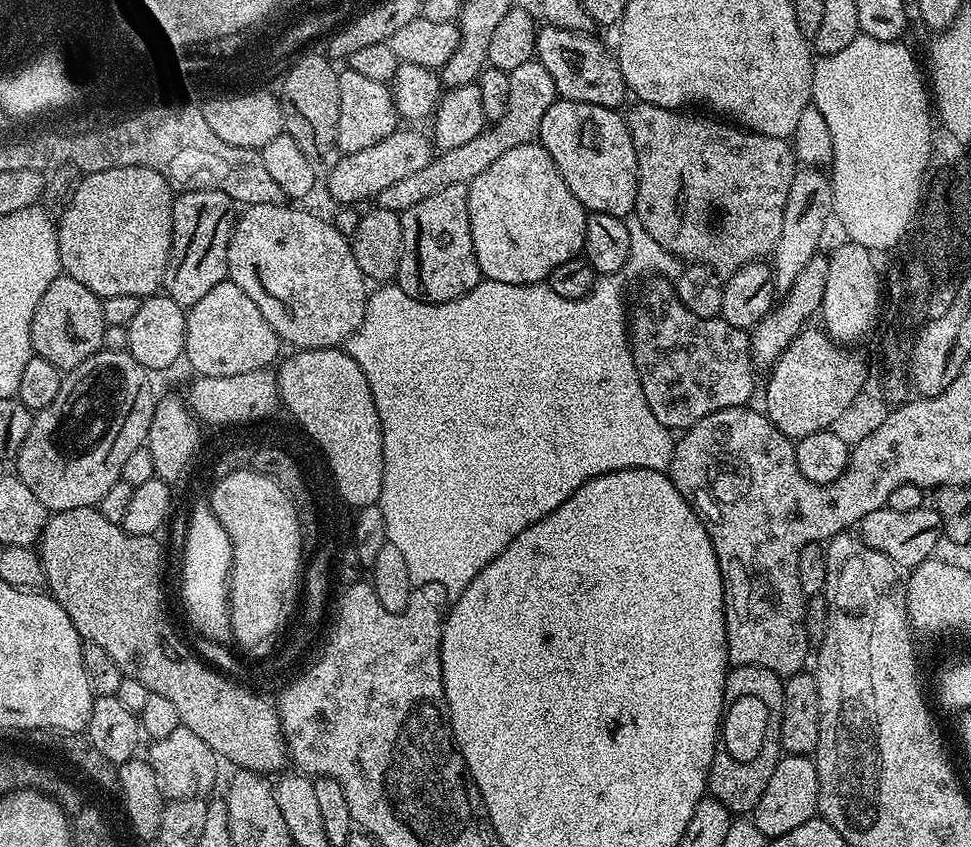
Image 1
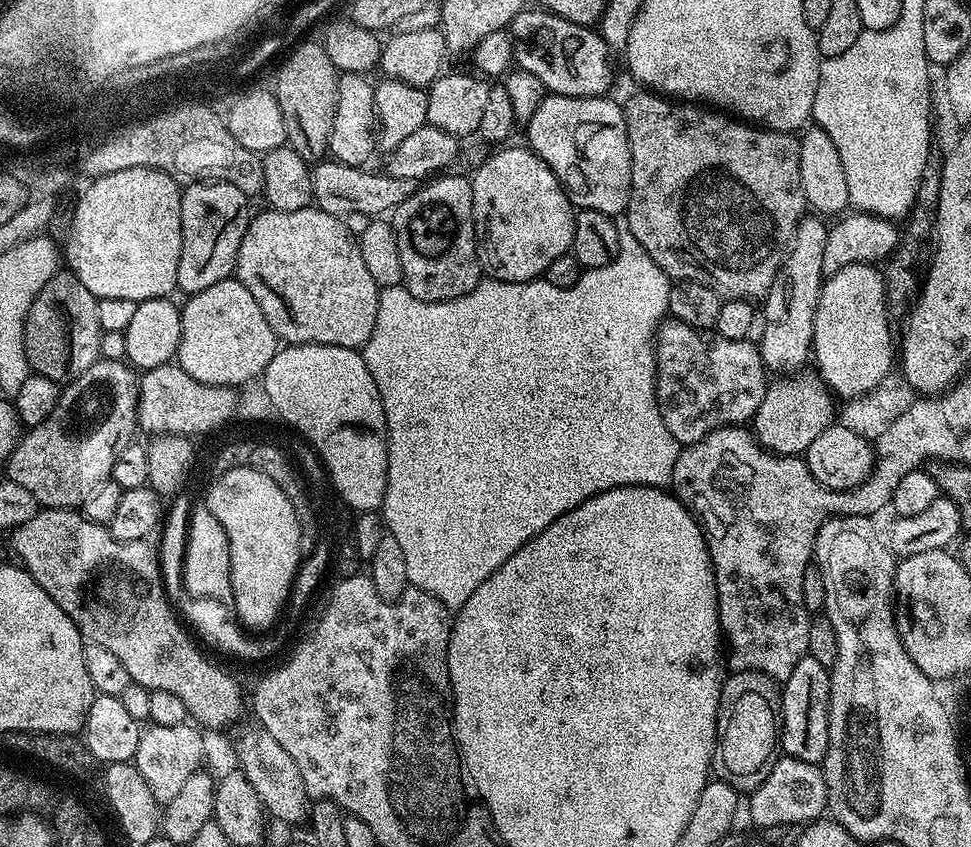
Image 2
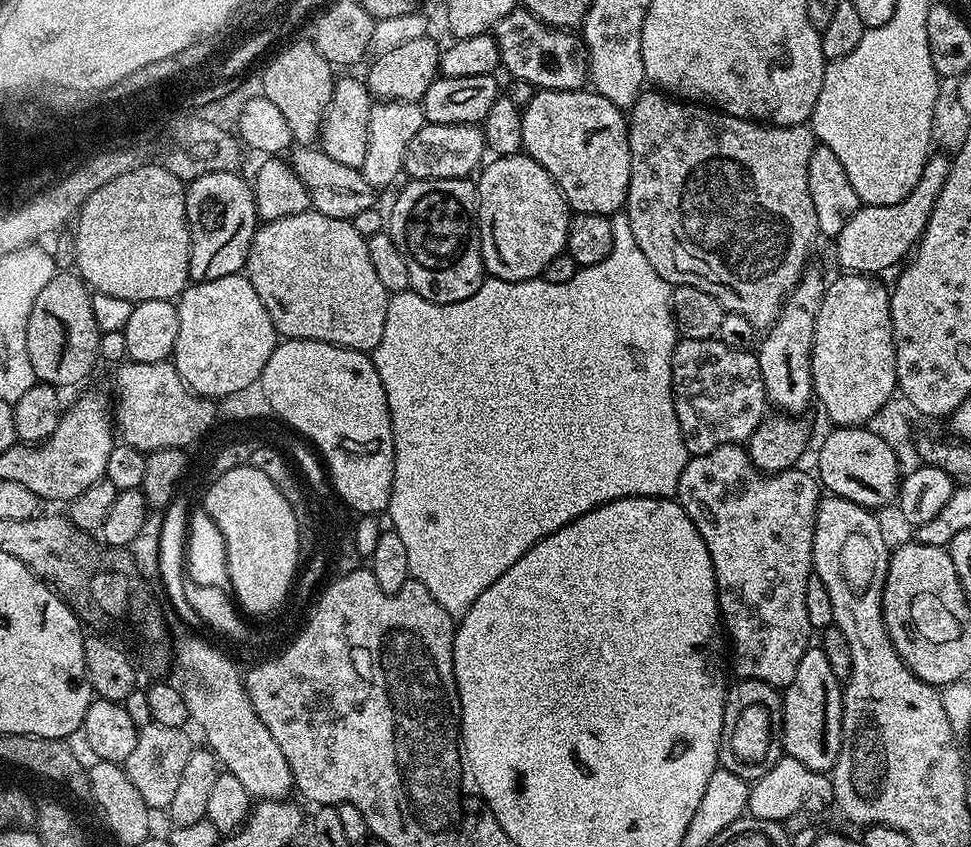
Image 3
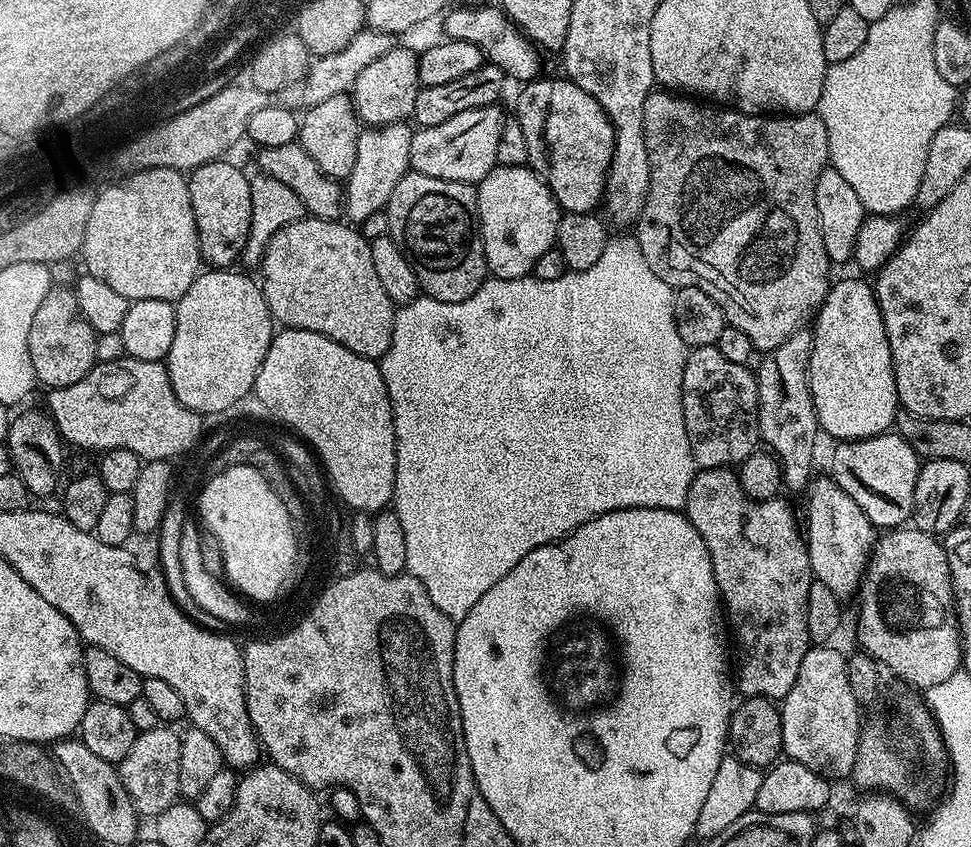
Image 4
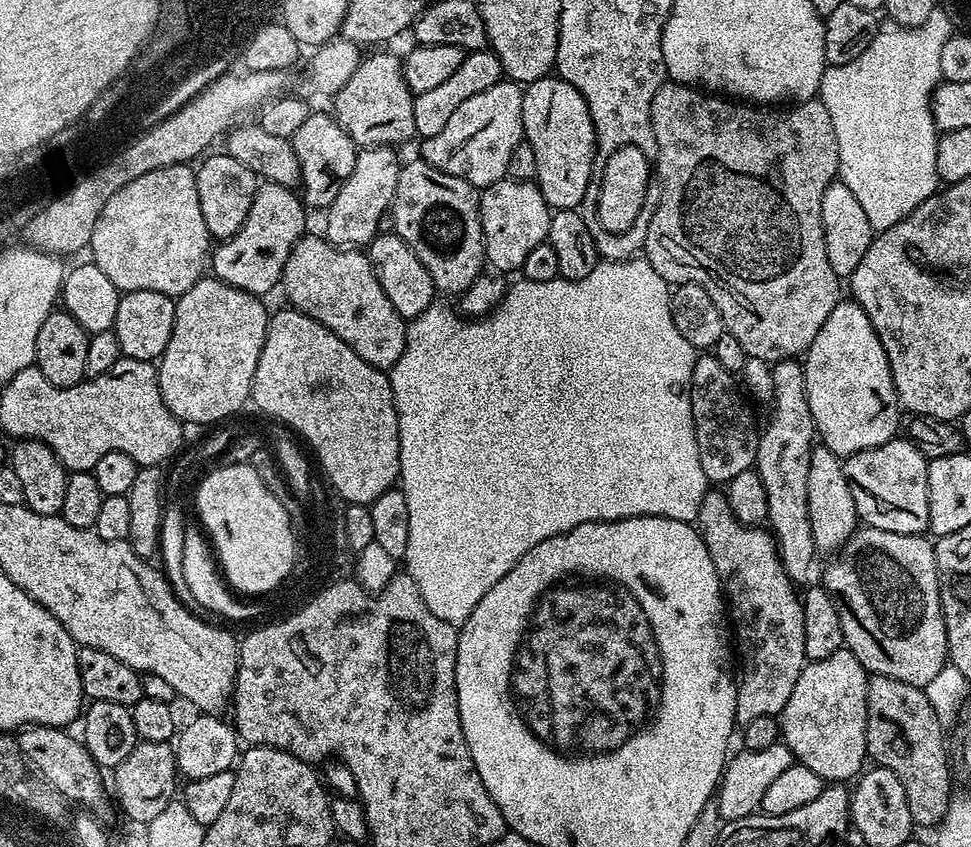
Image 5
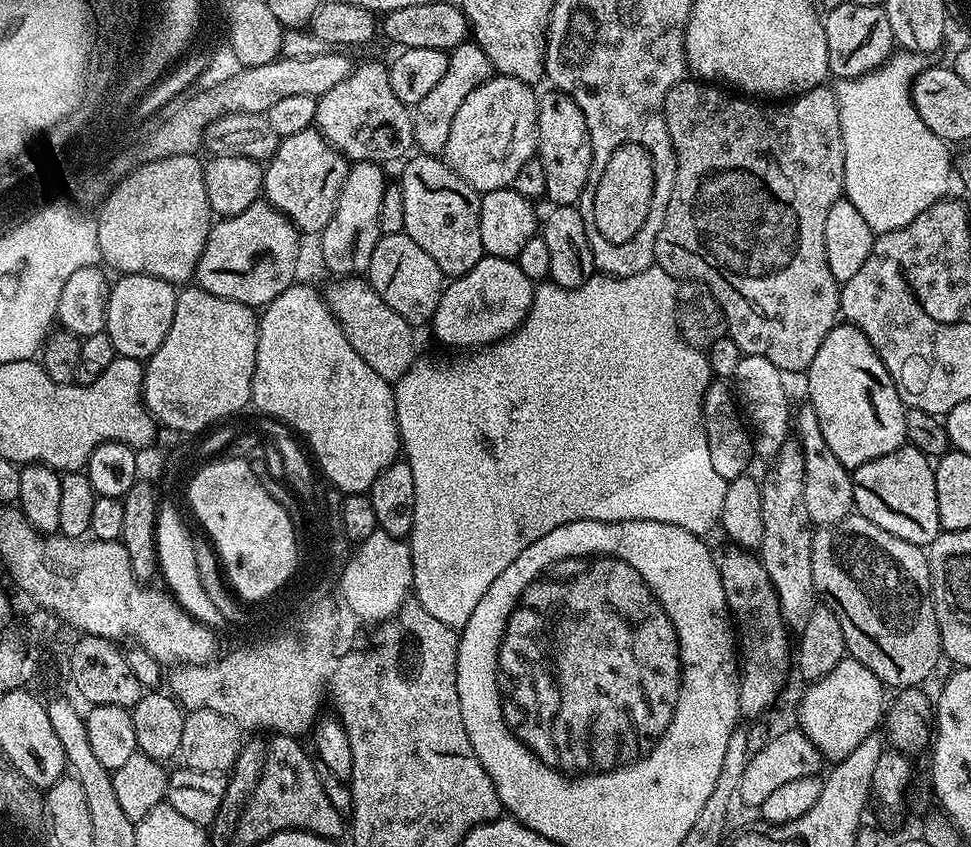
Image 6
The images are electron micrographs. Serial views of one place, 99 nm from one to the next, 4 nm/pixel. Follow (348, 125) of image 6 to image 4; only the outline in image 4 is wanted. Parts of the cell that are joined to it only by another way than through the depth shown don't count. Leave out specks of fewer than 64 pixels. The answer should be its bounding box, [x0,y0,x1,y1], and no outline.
[350,46,421,125]

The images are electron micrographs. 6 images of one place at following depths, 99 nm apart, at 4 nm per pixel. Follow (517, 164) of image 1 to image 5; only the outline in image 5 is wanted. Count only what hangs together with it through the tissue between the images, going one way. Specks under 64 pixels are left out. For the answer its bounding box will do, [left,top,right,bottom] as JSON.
[479,178,553,273]

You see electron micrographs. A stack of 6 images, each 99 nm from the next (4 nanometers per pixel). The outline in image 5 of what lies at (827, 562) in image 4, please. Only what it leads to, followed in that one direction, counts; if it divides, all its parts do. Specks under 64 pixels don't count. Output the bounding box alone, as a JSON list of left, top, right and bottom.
[806,446,858,554]

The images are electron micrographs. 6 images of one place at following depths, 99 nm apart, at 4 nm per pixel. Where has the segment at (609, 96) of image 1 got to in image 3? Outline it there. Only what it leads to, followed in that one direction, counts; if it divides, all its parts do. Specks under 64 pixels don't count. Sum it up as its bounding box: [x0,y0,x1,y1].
[494,6,588,90]

